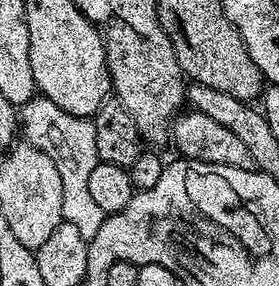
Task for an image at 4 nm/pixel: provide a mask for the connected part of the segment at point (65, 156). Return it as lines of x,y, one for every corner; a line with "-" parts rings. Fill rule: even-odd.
33,96
18,110
18,122
27,145
38,148
54,160
54,168
58,168
58,176
62,176
62,216
64,221
74,224
78,232
86,239
98,236
98,228
102,228
106,215
90,196
90,172
94,172
96,163
96,145
94,132
96,123
92,118
76,118
67,114
54,100
43,96

